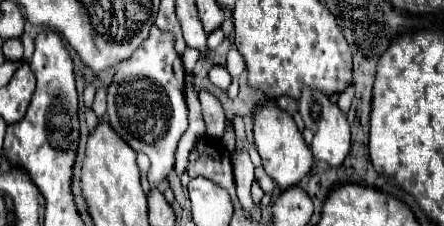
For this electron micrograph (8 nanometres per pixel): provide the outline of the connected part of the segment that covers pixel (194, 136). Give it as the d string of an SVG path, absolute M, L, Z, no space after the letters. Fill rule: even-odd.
M187 85L187 107L189 107L189 127L185 131L185 135L179 141L177 147L177 161L175 161L175 173L181 177L187 171L187 163L189 163L189 155L191 149L195 149L193 145L205 137L205 123L201 117L201 105L197 101L197 93L193 89L193 85Z

